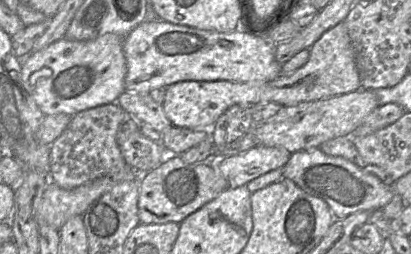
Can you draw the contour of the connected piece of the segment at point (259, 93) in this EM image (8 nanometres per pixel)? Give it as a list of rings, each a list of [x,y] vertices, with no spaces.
[[[344,21],[327,30],[310,48],[308,61],[288,76],[265,82],[182,81],[167,86],[162,105],[166,117],[175,127],[208,130],[232,105],[254,106],[277,103],[294,106],[302,102],[327,99],[361,88],[355,52]]]

